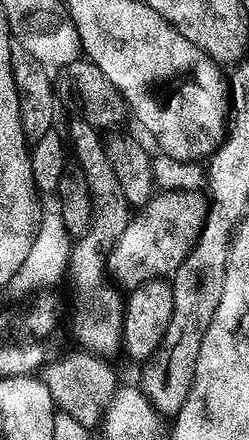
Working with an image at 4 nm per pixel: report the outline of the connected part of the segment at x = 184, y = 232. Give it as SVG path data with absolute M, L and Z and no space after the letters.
M177 190L154 193L149 203L130 217L127 228L123 228L119 240L113 245L107 267L112 281L131 291L136 286L158 281L162 276L172 276L201 238L210 211L210 199L197 190L185 190L182 194Z

